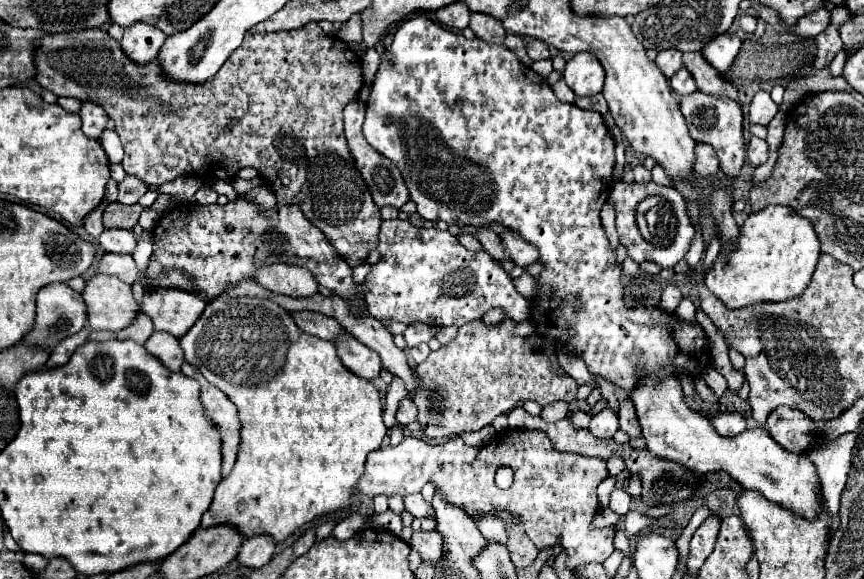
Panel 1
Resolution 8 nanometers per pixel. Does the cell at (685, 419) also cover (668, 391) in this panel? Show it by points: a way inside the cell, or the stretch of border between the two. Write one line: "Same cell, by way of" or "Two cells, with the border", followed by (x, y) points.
Same cell, by way of (678, 406)

